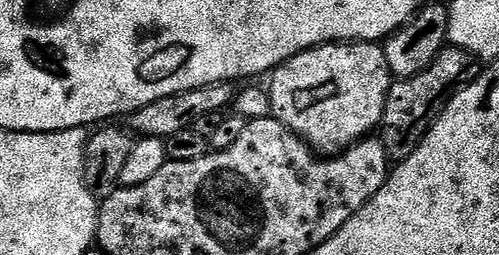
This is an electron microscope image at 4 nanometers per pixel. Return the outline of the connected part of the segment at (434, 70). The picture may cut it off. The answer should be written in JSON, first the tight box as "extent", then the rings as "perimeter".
{"extent":[378,47,481,163],"perimeter":[[[445,47],[426,71],[413,77],[393,80],[386,95],[386,111],[382,115],[378,130],[379,140],[383,141],[389,158],[399,163],[414,155],[418,143],[422,143],[422,139],[428,134],[440,112],[450,103],[453,95],[463,89],[469,81],[478,79],[481,72],[481,62],[472,54],[464,49]]]}

